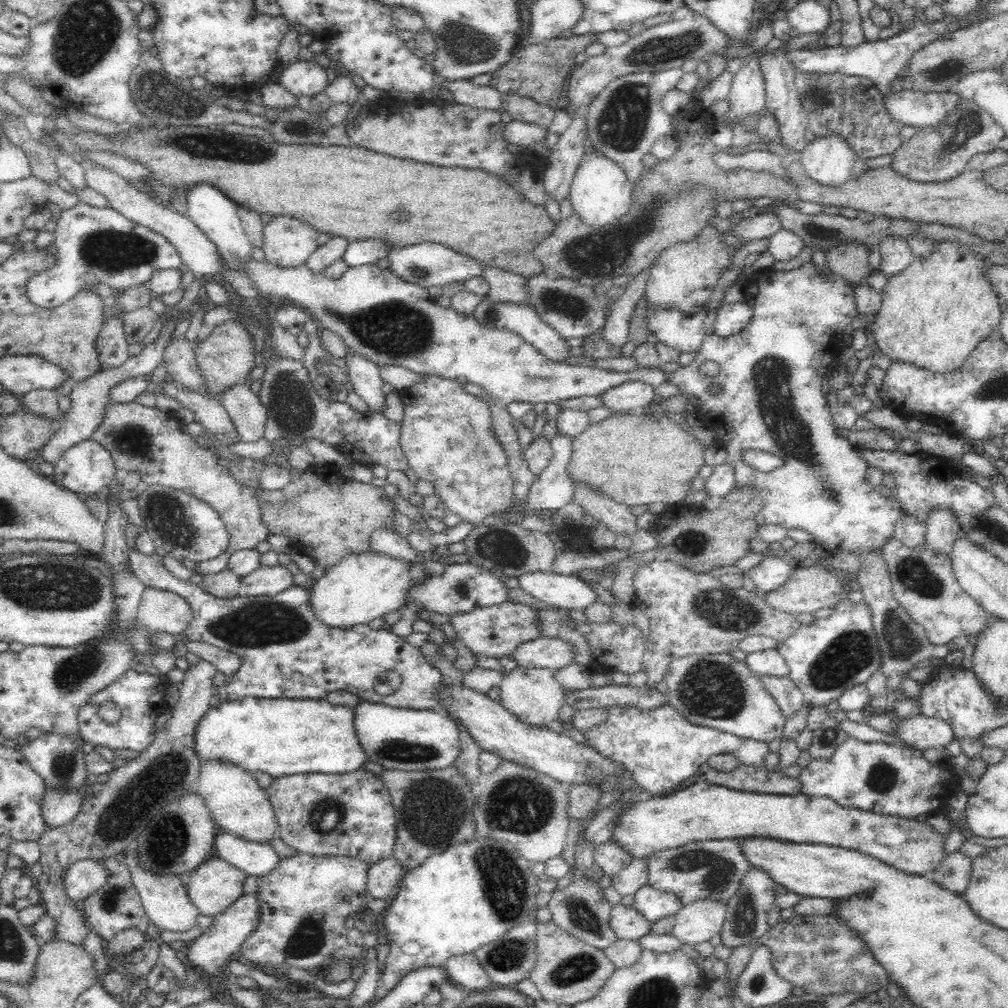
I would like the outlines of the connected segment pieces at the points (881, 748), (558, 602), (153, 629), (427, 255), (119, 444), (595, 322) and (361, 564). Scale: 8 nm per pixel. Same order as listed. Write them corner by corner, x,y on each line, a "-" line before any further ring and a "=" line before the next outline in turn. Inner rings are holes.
848,736
829,759
812,759
798,779
800,793
828,797
844,809
915,818
942,808
958,789
960,776
947,761
935,764
912,748
859,742
=
536,571
517,577
518,588
554,609
584,610
598,598
589,584
573,575
=
146,587
141,595
137,622
149,634
183,634
193,619
190,605
172,592
=
422,242
401,247
398,251
392,249
385,257
388,261
388,270
403,281
417,284
425,289
431,286
445,287
451,282
463,282
466,278
482,275
483,264
459,254
440,243
=
135,400
122,404
112,402
104,410
96,430
90,434
90,440
103,446
110,454
118,472
140,474
141,482
148,486
166,486
189,496
195,496
196,499
208,504
220,516
225,524
225,530
229,534
228,548
212,560
196,563
195,571
201,575
219,573
227,568
227,562
232,553
239,550
254,549
259,542
268,538
268,530
263,524
259,508
260,501
255,496
253,489
238,484
228,467
219,464
220,458
215,454
215,451
212,448
200,448
198,442
194,441
194,437
184,431
183,425
184,422
179,416
168,410
142,406
=
532,274
526,279
526,291
530,307
544,323
552,327
562,338
580,338
600,332
605,327
604,306
594,293
593,287
584,286
574,279
550,274
=
366,552
347,556
308,585
308,605
314,611
316,619
327,627
337,629
367,625
375,618
399,610
404,604
415,580
410,565
409,562
382,553

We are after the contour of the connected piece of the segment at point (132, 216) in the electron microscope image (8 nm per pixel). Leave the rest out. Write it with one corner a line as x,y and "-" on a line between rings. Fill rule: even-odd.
102,165
86,167
85,181
91,189
103,194
108,199
111,207
122,213
128,220
141,224
166,237
168,242
176,248
178,255
181,257
181,264
187,266
195,278
198,279
200,276
203,276
206,279
207,276
220,274
221,259
216,246
186,214
182,215
176,211
172,211
169,207
156,203
154,199
146,193
139,191
125,178

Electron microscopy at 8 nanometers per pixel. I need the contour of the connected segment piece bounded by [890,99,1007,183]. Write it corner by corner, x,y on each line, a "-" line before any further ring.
971,99
958,104
956,112
944,120
944,124
929,128
917,128
917,133
909,140
903,140
901,145
890,155
893,157
891,167
905,179
921,183
939,183
962,174
967,162
974,155
998,149
1000,140
1007,136
986,110
977,106

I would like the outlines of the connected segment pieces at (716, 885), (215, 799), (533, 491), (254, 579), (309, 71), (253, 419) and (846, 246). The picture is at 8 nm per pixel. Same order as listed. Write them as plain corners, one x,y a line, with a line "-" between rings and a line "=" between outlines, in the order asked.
736,839
699,840
676,848
665,848
647,856
645,884
678,895
682,907
695,900
706,899
727,905
739,891
749,868
=
202,761
196,792
204,799
216,828
227,830
230,834
246,840
268,843
277,836
278,823
272,811
270,800
252,773
246,773
236,764
222,761
=
558,434
551,441
552,462
531,485
527,500
529,509
554,512
573,500
575,484
567,474
572,442
572,437
=
286,565
258,567
243,577
242,593
246,596
275,596
291,588
293,575
=
294,58
294,62
282,70
279,83
288,92
300,98
309,96
325,90
331,81
330,73
318,63
306,62
=
236,383
228,386
219,395
240,442
256,443
263,438
266,424
266,407
260,404
258,395
250,391
248,384
=
842,243
825,252
827,270
852,285
863,284
873,273
869,263
869,248
860,243

